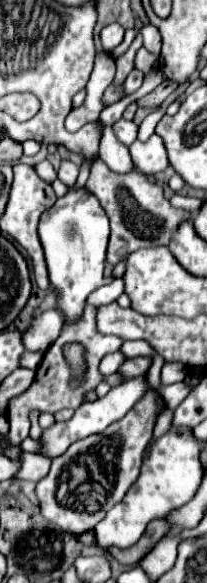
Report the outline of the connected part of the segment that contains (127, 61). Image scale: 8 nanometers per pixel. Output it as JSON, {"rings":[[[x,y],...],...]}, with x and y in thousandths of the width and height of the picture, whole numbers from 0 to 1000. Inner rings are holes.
{"rings":[[[662,62],[662,69],[643,72],[643,79],[633,79],[604,93],[585,93],[585,96],[565,99],[565,130],[556,130],[546,144],[604,141],[614,127],[643,120],[643,99],[652,99],[652,89],[662,89],[671,82],[681,82],[681,62]]]}

